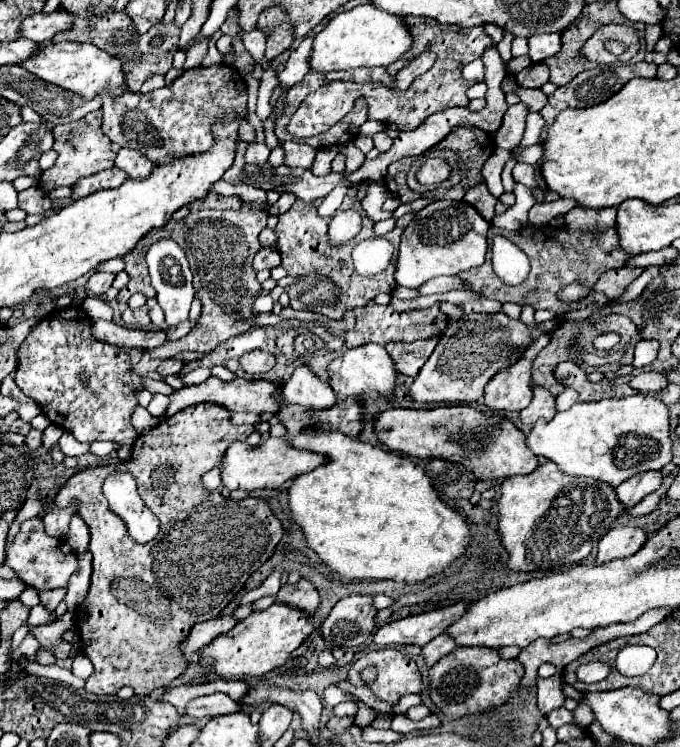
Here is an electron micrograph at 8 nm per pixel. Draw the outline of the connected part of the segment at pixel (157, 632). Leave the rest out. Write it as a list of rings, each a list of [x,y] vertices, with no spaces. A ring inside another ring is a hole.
[[[195,404],[195,406],[187,406],[183,408],[183,412],[171,416],[169,420],[161,422],[159,426],[155,426],[151,432],[139,436],[133,444],[133,456],[127,460],[127,462],[119,462],[119,464],[111,464],[111,466],[91,466],[91,468],[85,468],[77,474],[73,474],[57,492],[55,496],[55,506],[67,506],[71,500],[79,500],[81,506],[79,506],[79,516],[85,520],[85,524],[89,526],[91,530],[91,544],[89,544],[89,552],[93,554],[93,576],[91,576],[91,588],[89,588],[89,594],[85,598],[85,606],[81,604],[77,608],[77,630],[79,630],[79,640],[83,644],[83,652],[87,654],[87,658],[93,662],[95,666],[95,672],[87,678],[85,682],[85,690],[87,692],[93,692],[93,694],[99,694],[99,696],[105,696],[105,694],[117,694],[119,688],[123,686],[131,686],[135,690],[135,694],[139,696],[147,696],[151,694],[155,688],[159,686],[167,686],[171,680],[175,680],[187,666],[183,654],[179,652],[179,642],[189,634],[191,626],[195,622],[201,622],[201,620],[211,620],[213,616],[217,616],[231,600],[233,596],[243,588],[243,584],[247,582],[247,578],[273,554],[273,548],[279,544],[281,536],[283,536],[283,526],[281,522],[275,518],[275,514],[271,512],[269,504],[265,500],[259,500],[259,498],[251,498],[247,496],[245,500],[229,500],[229,498],[223,498],[217,490],[215,492],[207,492],[203,490],[201,486],[201,476],[211,470],[213,466],[217,466],[227,450],[227,446],[233,442],[233,440],[245,440],[253,430],[255,426],[235,426],[229,422],[231,418],[231,412],[227,412],[223,406],[217,406],[217,404]],[[115,470],[127,470],[133,474],[133,478],[137,480],[137,486],[139,486],[139,496],[143,498],[145,506],[153,510],[153,514],[159,518],[161,522],[161,530],[157,534],[155,540],[147,542],[147,544],[137,544],[135,540],[131,540],[131,536],[127,534],[127,528],[125,524],[109,510],[107,506],[107,498],[103,496],[101,492],[101,484],[103,480],[107,478],[107,474],[115,472]]]

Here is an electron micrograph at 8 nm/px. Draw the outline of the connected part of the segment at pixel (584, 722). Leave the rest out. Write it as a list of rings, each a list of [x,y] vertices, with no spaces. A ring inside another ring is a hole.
[[[579,704],[575,710],[573,710],[573,720],[575,724],[587,728],[591,722],[593,722],[593,714],[591,714],[591,708],[585,706],[585,704]]]

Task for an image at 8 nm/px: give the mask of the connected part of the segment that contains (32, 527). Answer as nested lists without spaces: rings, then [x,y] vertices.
[[[31,518],[31,520],[21,522],[19,534],[7,546],[5,564],[11,566],[23,582],[35,586],[37,590],[55,590],[69,584],[71,574],[77,570],[77,556],[75,552],[71,552],[65,540],[45,534],[41,518]]]

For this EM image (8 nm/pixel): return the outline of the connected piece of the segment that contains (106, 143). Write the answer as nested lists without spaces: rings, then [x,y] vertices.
[[[101,110],[89,112],[85,118],[77,120],[75,124],[59,124],[59,126],[55,126],[53,136],[55,136],[53,150],[57,150],[59,158],[57,158],[55,166],[45,170],[43,176],[39,178],[39,186],[45,192],[51,190],[51,188],[57,188],[57,186],[73,186],[75,180],[79,180],[83,176],[97,174],[97,172],[105,170],[105,168],[113,168],[115,152],[111,150],[111,140],[101,130]]]

